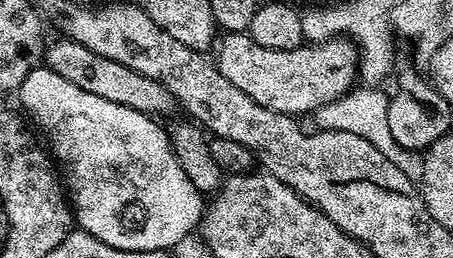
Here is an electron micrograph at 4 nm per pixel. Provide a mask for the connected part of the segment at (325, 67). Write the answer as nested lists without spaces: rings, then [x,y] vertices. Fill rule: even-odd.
[[[229,31],[219,37],[215,52],[214,63],[217,70],[238,90],[242,90],[242,94],[248,94],[254,102],[258,102],[258,106],[266,106],[275,112],[284,112],[293,118],[299,117],[299,112],[312,114],[323,104],[334,102],[335,99],[346,95],[353,90],[358,80],[358,49],[348,38],[308,42],[294,50],[266,50],[266,46],[258,46],[258,42],[254,42],[252,36]]]

